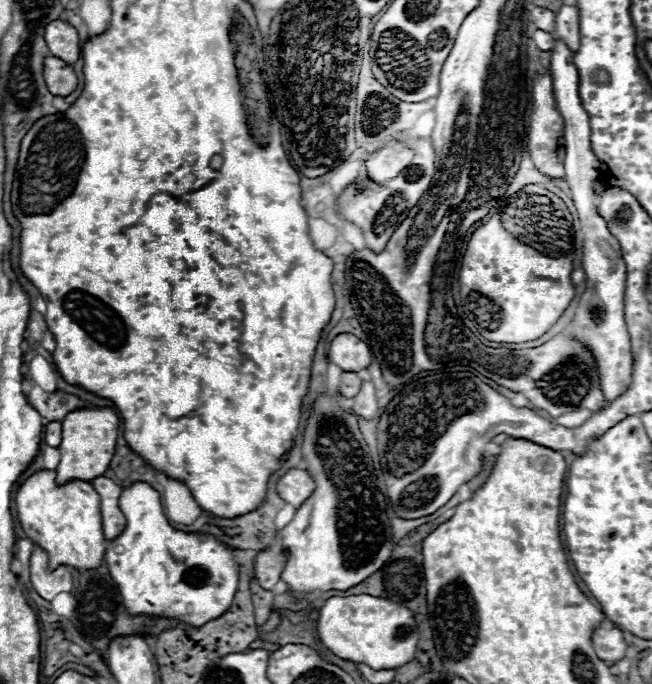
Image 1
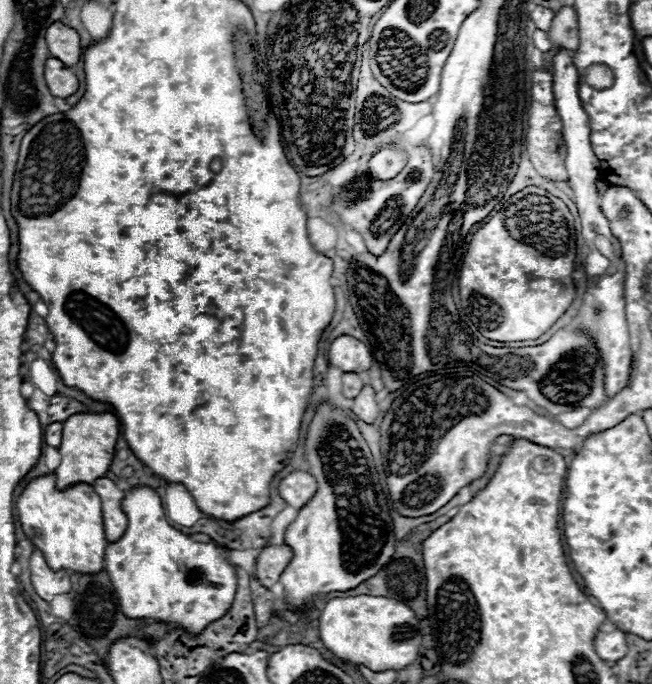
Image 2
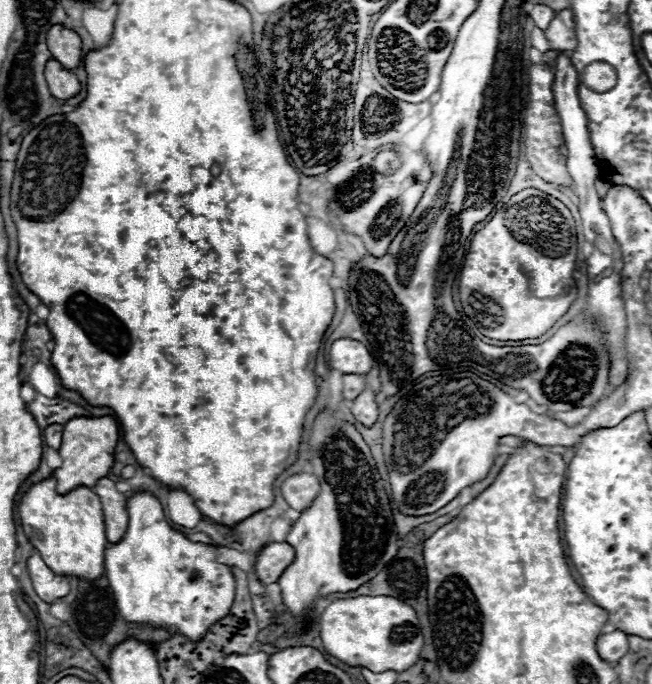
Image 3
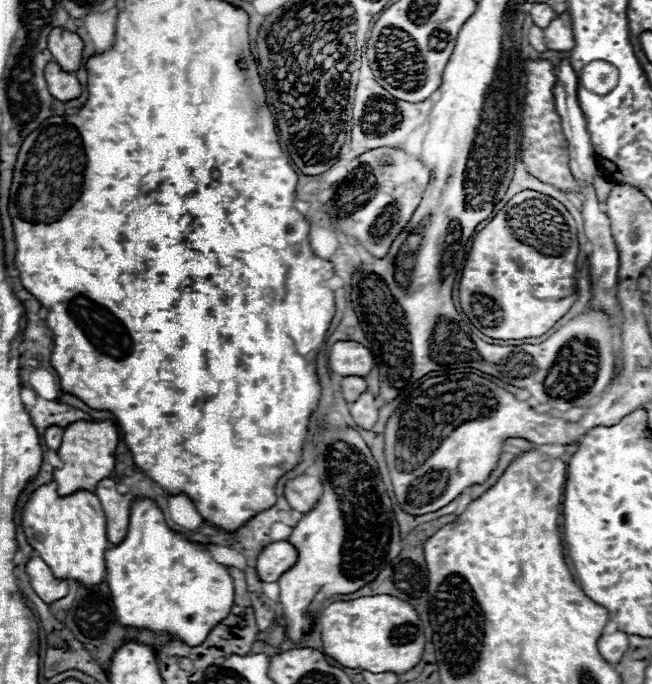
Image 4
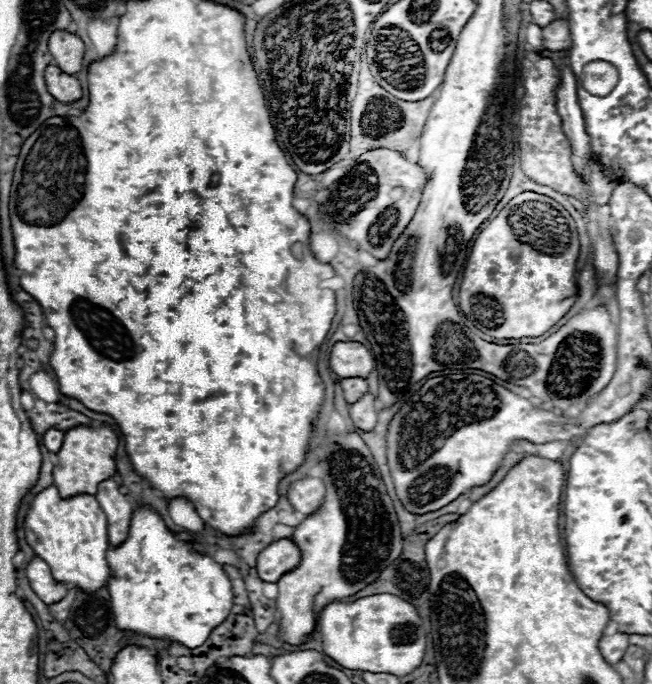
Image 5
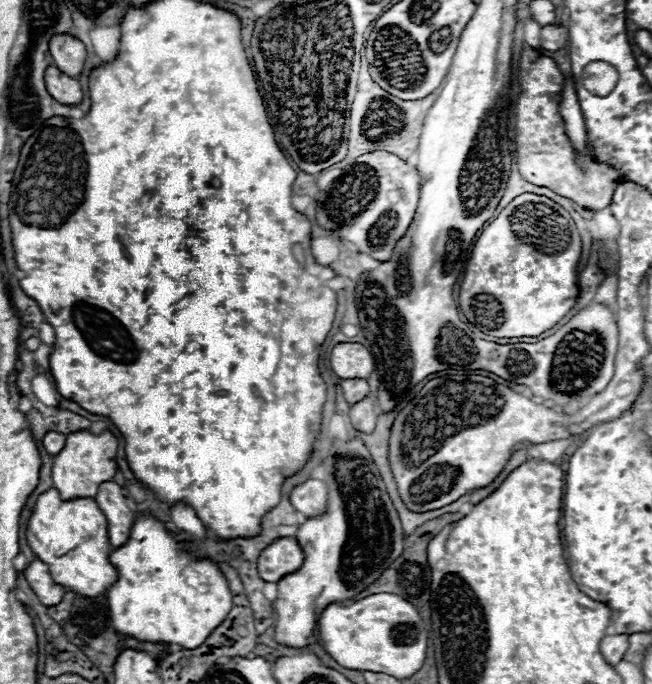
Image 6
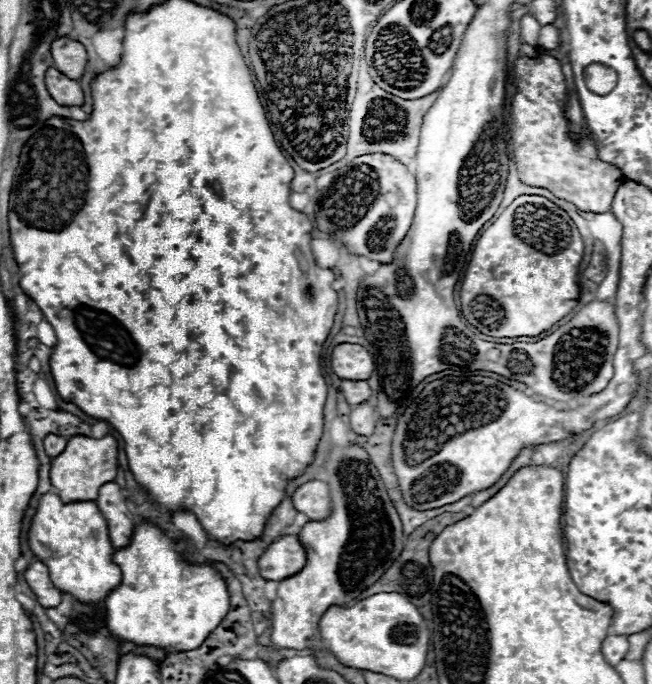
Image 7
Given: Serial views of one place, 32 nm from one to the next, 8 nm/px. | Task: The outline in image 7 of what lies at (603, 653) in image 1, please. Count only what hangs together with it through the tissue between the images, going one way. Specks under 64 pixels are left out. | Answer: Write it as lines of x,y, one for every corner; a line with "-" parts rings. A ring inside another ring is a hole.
606,636
606,640
602,642
604,660
610,666
616,666
620,660
624,660
626,652
628,652
628,638
626,636

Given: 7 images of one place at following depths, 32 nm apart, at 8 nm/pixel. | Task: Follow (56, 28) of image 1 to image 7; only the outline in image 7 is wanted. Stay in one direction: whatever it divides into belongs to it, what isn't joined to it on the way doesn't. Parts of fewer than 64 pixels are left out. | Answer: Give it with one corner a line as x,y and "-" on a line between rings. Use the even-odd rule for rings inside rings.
58,38
52,44
52,58
56,68
72,80
80,80
86,70
88,54
80,42
70,38

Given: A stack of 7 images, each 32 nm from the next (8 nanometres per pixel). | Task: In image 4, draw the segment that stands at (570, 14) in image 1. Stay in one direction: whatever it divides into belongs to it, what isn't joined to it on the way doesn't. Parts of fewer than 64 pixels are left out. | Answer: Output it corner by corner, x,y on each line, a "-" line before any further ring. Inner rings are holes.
564,12
562,16
554,18
550,26
544,28
544,40
548,50
558,50
566,52
574,48
574,36
572,36
572,24
570,24
570,14

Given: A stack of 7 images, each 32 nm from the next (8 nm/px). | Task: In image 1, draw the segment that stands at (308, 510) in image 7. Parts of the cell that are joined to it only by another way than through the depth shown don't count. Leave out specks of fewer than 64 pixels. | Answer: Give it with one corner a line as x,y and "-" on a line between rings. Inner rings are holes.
294,468
294,470
288,470
278,480
276,490
284,502
292,504
294,508
300,508
308,500
308,496
312,496
312,492
316,490
316,482
306,470

